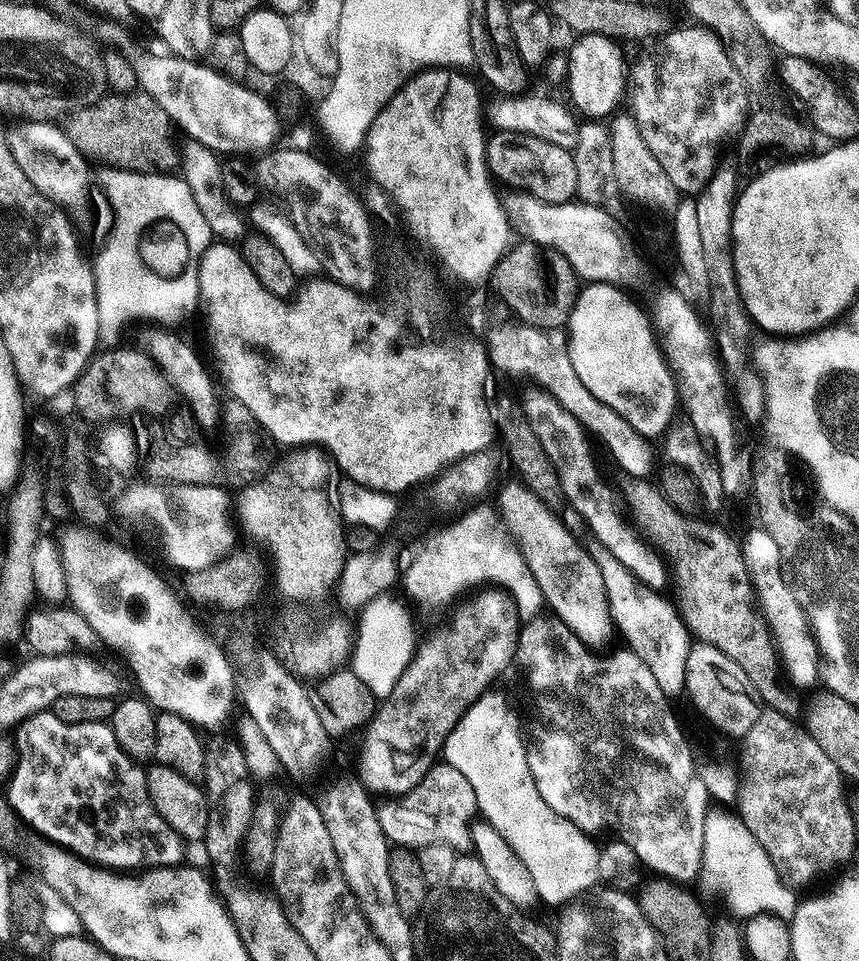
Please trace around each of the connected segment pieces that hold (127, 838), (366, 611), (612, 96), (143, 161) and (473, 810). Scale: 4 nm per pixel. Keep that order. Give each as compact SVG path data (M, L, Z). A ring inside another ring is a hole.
M50 710L40 712L31 716L23 723L17 725L14 732L14 745L17 749L16 768L12 772L6 787L8 787L8 800L23 822L28 824L39 837L47 839L71 852L95 864L98 867L104 867L111 870L121 870L128 872L131 870L146 870L155 867L177 867L184 856L185 841L166 825L166 822L159 816L155 810L149 787L147 785L147 771L126 755L118 742L109 723L66 723L54 715Z
M380 595L364 605L361 622L356 626L355 643L350 657L351 672L366 684L378 700L383 700L393 692L398 678L402 678L418 647L416 628L408 613L409 605L403 599L395 600L393 596Z
M581 36L573 39L570 46L576 49L576 52L567 49L566 68L572 71L571 76L566 78L566 96L570 100L576 96L576 100L571 104L574 109L577 104L580 107L576 109L578 113L584 108L581 117L586 113L592 112L589 121L600 122L615 110L626 96L626 60L620 57L620 52L615 48L613 41L607 36Z
M143 90L134 91L129 96L106 94L98 102L67 117L63 129L81 156L89 161L97 160L97 165L100 166L121 168L127 172L168 174L181 163L181 149L178 144L176 148L176 140L172 137L172 132L174 133L172 121L168 119L166 110L162 110L162 106L158 106L158 102L154 102L154 98L150 98Z
M446 762L433 764L432 769L422 778L422 782L418 782L418 786L414 786L405 796L388 798L383 803L384 805L381 803L376 809L376 818L389 845L419 850L426 846L441 844L452 847L458 854L472 852L472 826L479 808L473 786L458 770L454 770L454 766Z

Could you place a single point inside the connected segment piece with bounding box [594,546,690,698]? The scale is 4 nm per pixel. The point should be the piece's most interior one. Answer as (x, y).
(652, 629)

